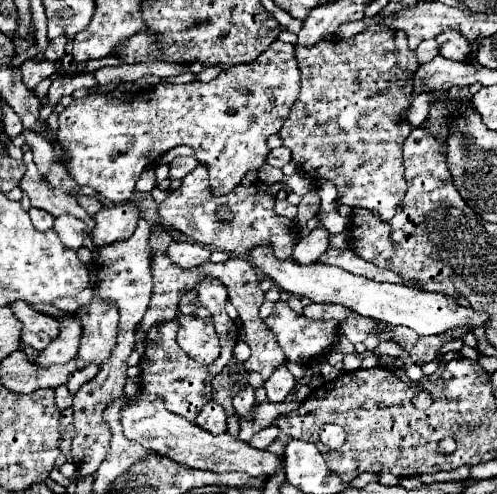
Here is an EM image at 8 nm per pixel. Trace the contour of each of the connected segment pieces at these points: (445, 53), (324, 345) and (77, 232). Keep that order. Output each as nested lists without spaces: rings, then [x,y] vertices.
[[[442,31],[442,35],[436,37],[436,43],[440,55],[450,61],[464,61],[470,53],[470,43],[462,39],[460,31]]]
[[[276,301],[272,315],[266,319],[266,325],[276,335],[276,341],[282,347],[282,351],[286,353],[286,359],[296,361],[296,363],[310,363],[312,357],[330,349],[336,343],[336,335],[338,335],[338,321],[334,321],[334,319],[314,321],[314,319],[300,317],[288,305],[284,305],[282,301]]]
[[[60,215],[56,221],[54,221],[54,231],[56,235],[62,239],[62,243],[66,247],[72,247],[72,249],[80,249],[82,247],[82,239],[84,239],[84,223],[78,221],[76,217],[70,217],[70,215]]]

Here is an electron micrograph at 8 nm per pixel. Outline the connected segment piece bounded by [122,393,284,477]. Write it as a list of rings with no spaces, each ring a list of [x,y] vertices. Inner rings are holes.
[[[138,393],[136,403],[128,401],[128,405],[122,411],[122,427],[124,427],[124,435],[128,439],[134,439],[134,441],[142,443],[146,449],[166,455],[166,457],[174,459],[176,463],[188,465],[192,469],[204,469],[204,471],[214,471],[214,473],[240,471],[240,473],[248,473],[252,477],[258,477],[258,475],[270,477],[284,469],[284,457],[278,457],[264,449],[254,449],[252,445],[232,437],[230,433],[212,435],[210,431],[190,423],[182,415],[174,415],[174,413],[166,411],[162,399],[158,399],[156,395]]]

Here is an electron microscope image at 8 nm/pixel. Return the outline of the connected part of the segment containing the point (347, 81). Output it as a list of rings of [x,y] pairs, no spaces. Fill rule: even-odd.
[[[384,25],[368,27],[350,39],[332,39],[314,47],[294,47],[298,69],[302,73],[302,89],[286,123],[280,129],[282,145],[292,151],[294,163],[310,179],[330,179],[338,187],[338,197],[344,205],[364,207],[390,221],[402,205],[406,183],[402,167],[402,143],[410,135],[410,127],[400,121],[400,113],[412,99],[412,73],[418,67],[416,53],[408,47],[404,31],[394,31]]]

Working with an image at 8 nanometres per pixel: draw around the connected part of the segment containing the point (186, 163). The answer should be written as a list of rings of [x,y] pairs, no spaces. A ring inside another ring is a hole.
[[[178,157],[170,163],[170,179],[184,179],[198,165],[196,157]]]

